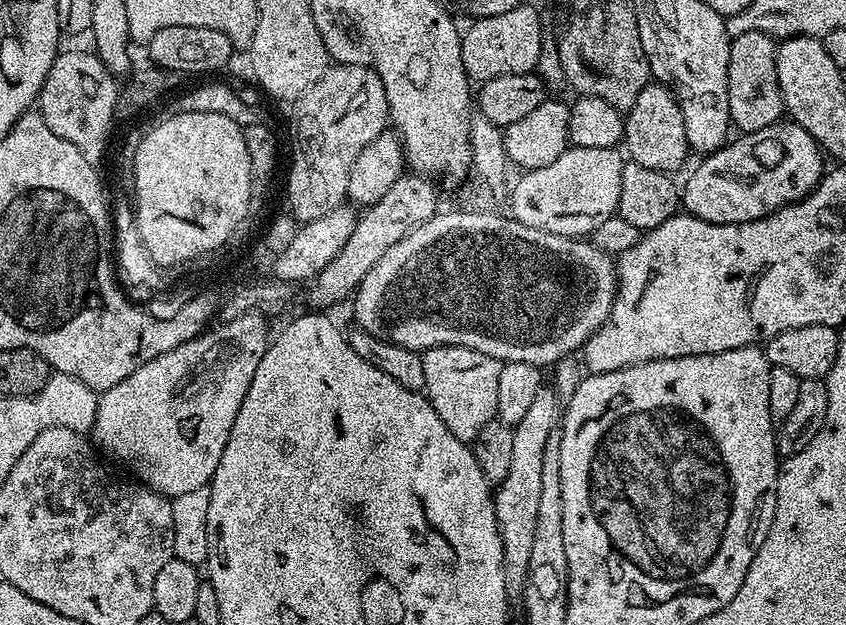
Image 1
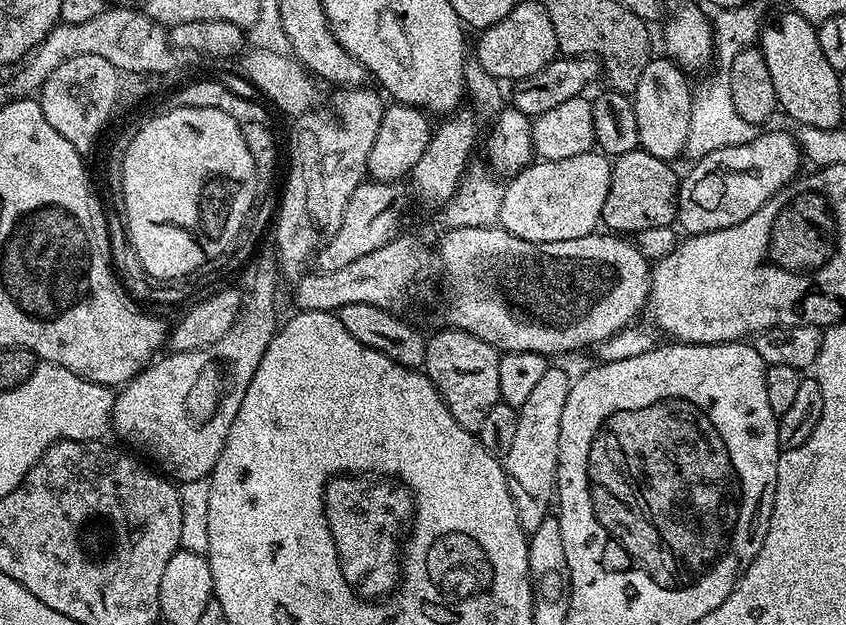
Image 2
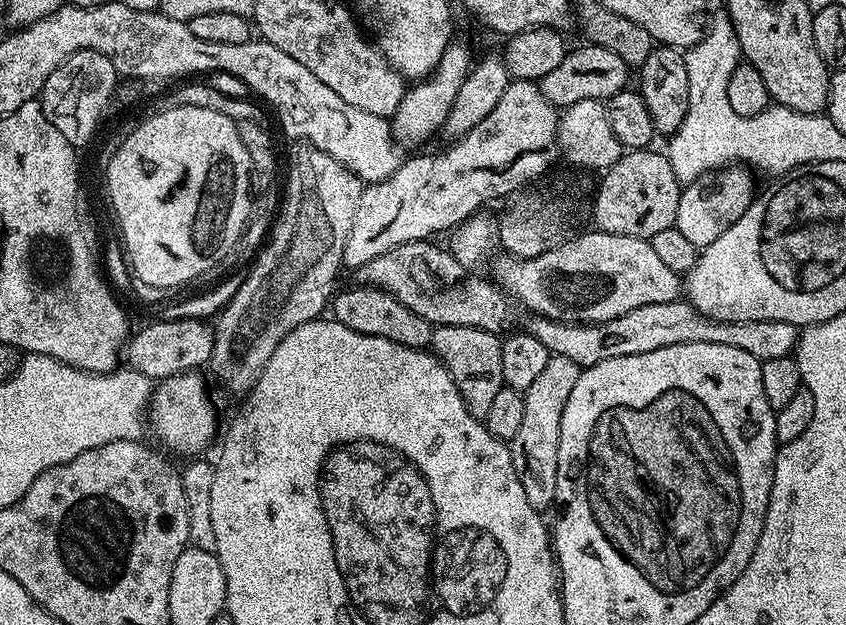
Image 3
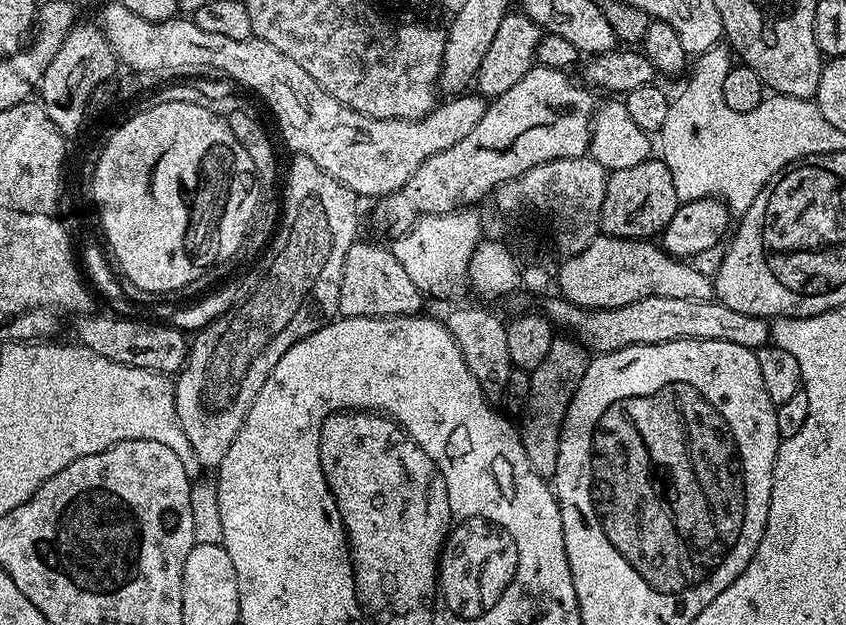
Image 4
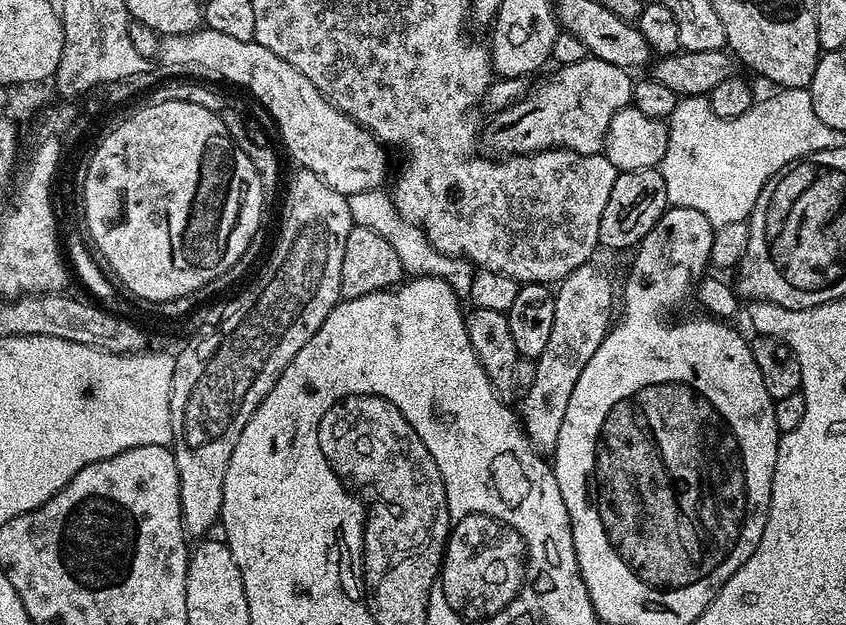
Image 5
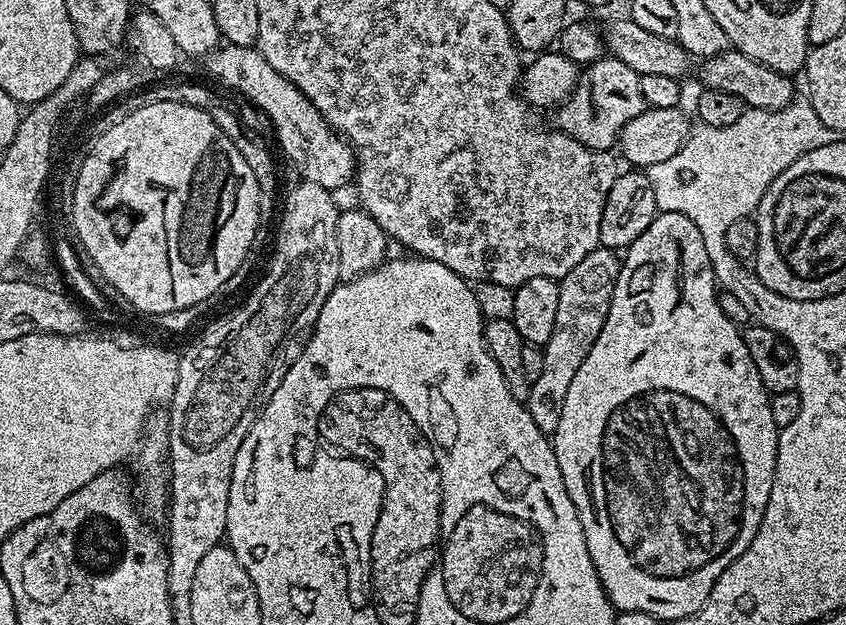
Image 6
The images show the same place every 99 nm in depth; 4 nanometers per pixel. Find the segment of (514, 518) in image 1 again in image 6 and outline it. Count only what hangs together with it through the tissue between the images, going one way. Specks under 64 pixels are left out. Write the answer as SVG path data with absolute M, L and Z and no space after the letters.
M601 246L586 254L586 258L582 258L582 262L578 262L578 266L574 266L574 270L559 281L554 334L550 334L550 342L542 345L542 374L531 381L526 401L530 418L534 418L534 426L546 434L558 430L558 418L562 418L562 406L566 403L566 390L570 390L570 382L574 382L578 366L586 362L586 354L590 354L590 346L594 346L606 322L621 263L621 257L613 249Z

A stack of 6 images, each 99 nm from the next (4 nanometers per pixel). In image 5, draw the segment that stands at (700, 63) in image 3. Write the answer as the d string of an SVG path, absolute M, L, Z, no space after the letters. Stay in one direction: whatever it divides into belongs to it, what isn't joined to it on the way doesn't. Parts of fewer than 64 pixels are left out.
M780 88L773 91L769 100L757 99L753 103L750 110L746 110L746 114L742 114L733 120L726 118L718 118L718 114L714 114L714 110L710 106L707 96L685 96L677 99L674 106L674 114L669 116L666 123L668 126L668 145L666 146L666 154L664 160L658 165L662 178L666 182L666 194L668 195L668 203L672 206L679 206L682 208L693 208L702 214L706 214L706 218L716 228L726 226L735 220L747 221L751 216L754 206L758 202L758 194L762 194L764 183L774 175L778 170L782 170L782 166L786 166L790 162L800 160L806 154L814 154L826 150L830 146L830 129L826 126L826 122L822 122L822 118L818 118L818 114L814 114L814 106L812 105L812 93L808 88Z

